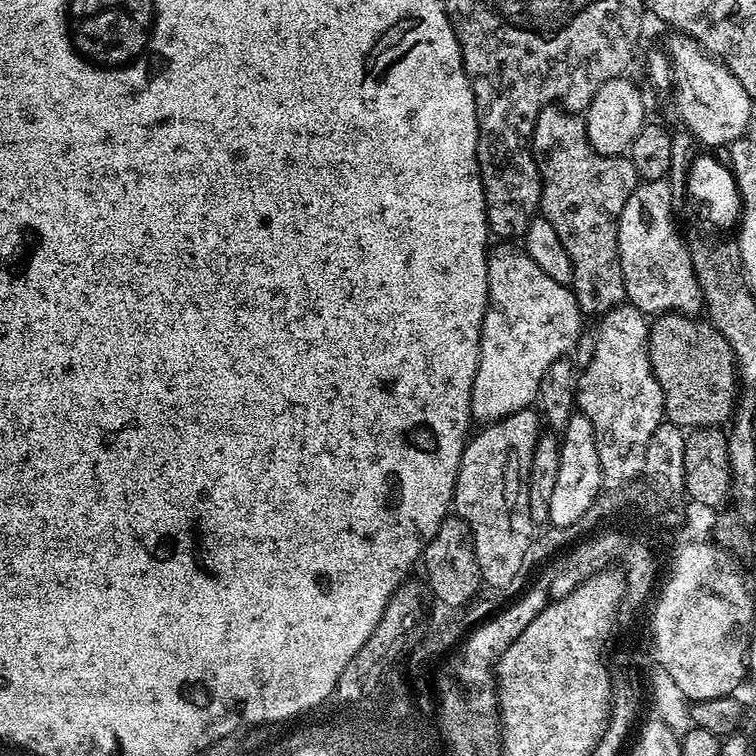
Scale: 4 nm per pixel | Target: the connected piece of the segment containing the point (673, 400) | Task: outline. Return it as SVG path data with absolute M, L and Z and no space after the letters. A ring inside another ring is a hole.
M666 312L657 315L648 329L648 361L662 386L664 415L667 423L685 430L727 425L738 399L737 367L730 344L707 319L696 319L700 318Z

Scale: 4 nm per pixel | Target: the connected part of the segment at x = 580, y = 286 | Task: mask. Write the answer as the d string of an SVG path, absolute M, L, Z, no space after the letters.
M559 106L543 108L538 114L536 125L532 131L532 154L536 160L541 176L541 200L539 211L554 226L562 246L566 246L566 254L570 254L572 267L571 289L585 317L599 318L611 308L625 303L624 275L622 262L618 254L618 222L622 214L622 206L635 190L638 177L636 168L627 155L603 156L598 154L586 138L586 126L583 115L565 112Z

